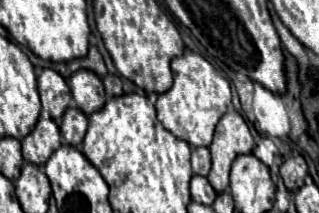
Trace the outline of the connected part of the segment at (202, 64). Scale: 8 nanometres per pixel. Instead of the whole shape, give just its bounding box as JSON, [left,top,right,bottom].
[156,50,232,146]

